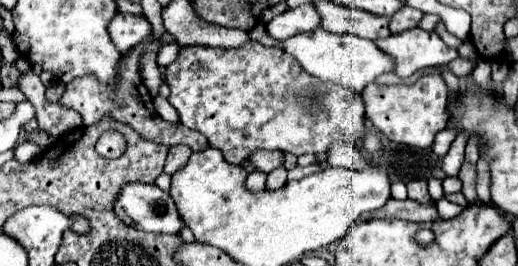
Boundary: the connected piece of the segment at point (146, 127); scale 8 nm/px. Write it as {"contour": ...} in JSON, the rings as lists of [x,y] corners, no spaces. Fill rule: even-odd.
{"contour":[[[150,38],[146,42],[142,42],[140,46],[132,48],[128,54],[124,54],[124,62],[120,64],[120,70],[122,70],[120,82],[124,82],[124,84],[118,84],[116,90],[112,86],[100,84],[94,76],[82,76],[82,78],[76,78],[70,84],[66,84],[66,90],[64,90],[62,98],[60,98],[60,104],[66,106],[66,108],[74,108],[76,112],[80,112],[84,124],[88,124],[88,126],[100,122],[100,118],[106,118],[106,116],[112,116],[112,118],[116,118],[116,122],[122,122],[122,112],[124,112],[124,124],[132,126],[144,140],[152,140],[152,142],[166,144],[166,146],[186,144],[192,150],[204,150],[204,148],[208,148],[208,140],[200,132],[188,130],[182,124],[174,126],[170,122],[164,122],[156,114],[156,110],[152,108],[152,96],[148,94],[148,90],[144,88],[144,84],[142,84],[142,80],[138,76],[138,58],[142,54],[142,48],[148,42],[150,42]]]}

